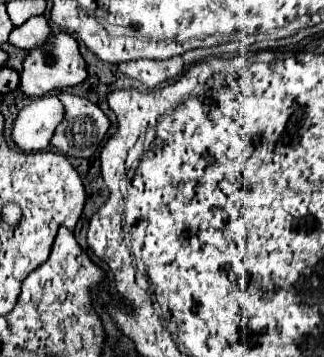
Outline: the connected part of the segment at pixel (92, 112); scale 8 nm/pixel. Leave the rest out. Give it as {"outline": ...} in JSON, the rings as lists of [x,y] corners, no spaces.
{"outline":[[[60,92],[58,98],[66,114],[56,126],[50,146],[72,158],[90,158],[110,128],[106,114],[90,100],[74,94]]]}

